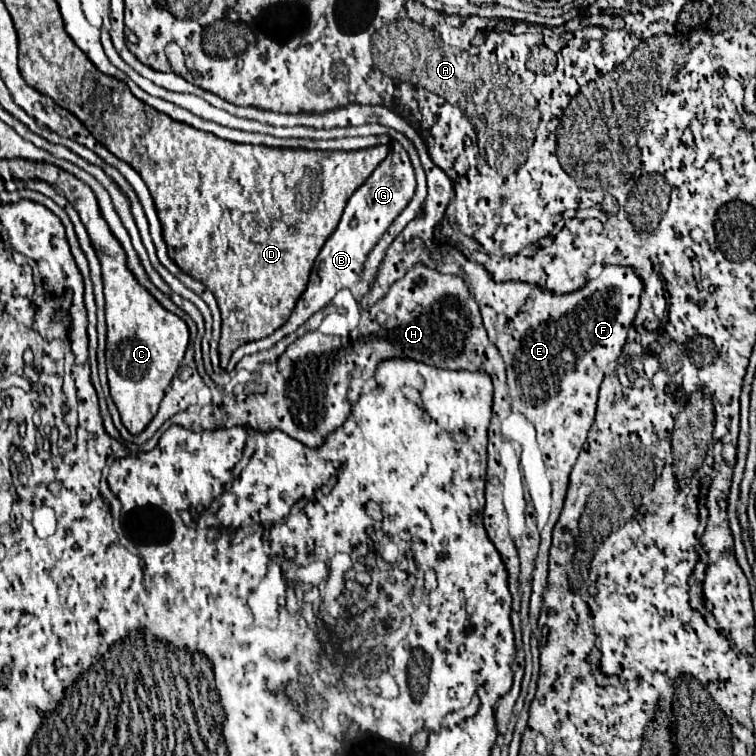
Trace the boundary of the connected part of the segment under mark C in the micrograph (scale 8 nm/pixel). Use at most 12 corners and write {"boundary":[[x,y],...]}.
{"boundary":[[50,163],[34,179],[78,211],[102,265],[110,395],[138,435],[188,345],[142,289],[92,189]]}

